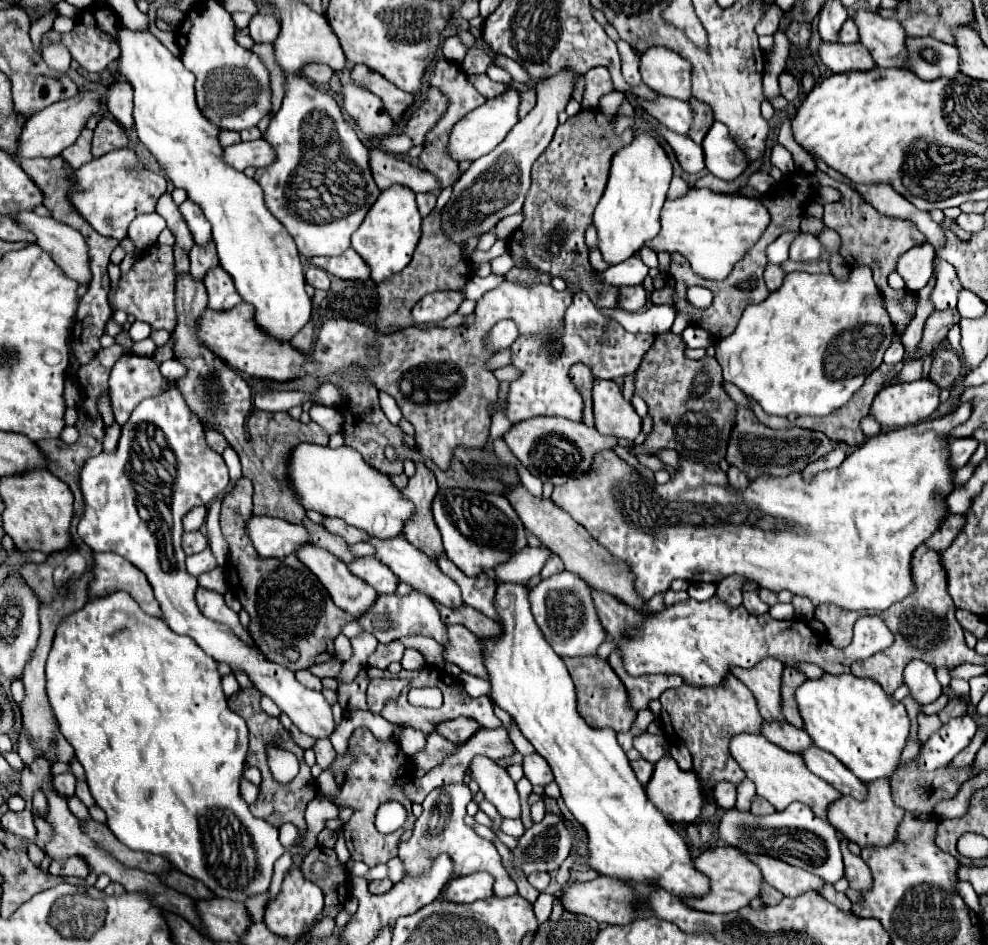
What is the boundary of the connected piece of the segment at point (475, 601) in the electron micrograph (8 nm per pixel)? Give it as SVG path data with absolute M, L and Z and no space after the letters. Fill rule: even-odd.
M447 555L437 557L437 565L447 577L451 577L459 585L465 605L485 613L491 619L497 619L497 613L493 607L493 595L495 595L495 581L493 579L489 579L485 573L481 573L479 577L465 577L457 569L457 565L453 565L447 559Z

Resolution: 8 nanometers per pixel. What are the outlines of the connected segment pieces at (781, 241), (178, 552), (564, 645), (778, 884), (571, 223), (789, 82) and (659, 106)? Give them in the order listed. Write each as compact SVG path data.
M785 233L785 235L781 235L777 241L773 241L773 243L769 245L769 249L767 249L767 261L769 261L769 263L775 263L775 265L783 263L785 257L787 257L789 245L791 245L791 241L793 241L795 235L797 235L797 233Z
M173 385L171 391L145 399L133 409L121 429L119 449L113 455L101 453L85 461L81 469L85 513L77 533L93 551L119 553L145 573L155 589L163 619L175 633L193 637L215 661L243 669L255 687L289 715L293 725L315 739L325 739L335 731L331 705L325 697L319 691L305 689L293 671L261 657L253 647L237 639L227 625L205 619L195 603L197 579L185 571L181 519L195 505L209 505L217 495L223 495L227 485L229 475L223 457L209 449L203 425Z
M563 571L555 577L543 579L539 585L535 585L529 593L531 599L531 611L539 625L539 629L545 635L545 641L553 647L553 651L559 657L577 657L577 655L595 655L595 649L605 641L607 633L599 623L599 617L595 613L589 585L569 573Z
M749 855L749 859L761 869L763 879L785 897L797 897L807 891L817 891L823 885L823 881L813 873L787 865L785 861L777 861L769 855Z
M625 99L619 107L619 111L615 115L607 115L601 109L595 109L593 113L585 113L579 111L575 117L569 117L563 125L557 127L553 141L549 143L549 147L543 151L543 155L533 163L533 171L531 171L531 189L527 193L525 205L523 205L523 223L517 231L513 231L513 235L509 235L507 239L507 247L509 247L509 255L515 261L515 267L519 269L539 269L539 273L551 275L551 277L563 277L565 281L571 283L579 283L583 287L583 291L591 297L605 297L611 295L609 287L603 285L593 285L595 279L595 271L589 263L589 251L585 247L585 231L587 227L593 223L593 211L599 203L599 199L603 197L605 185L607 185L607 177L609 177L609 165L611 165L611 157L615 153L615 149L627 145L633 139L633 129L627 129L625 133L617 135L615 133L615 123L619 115L627 115L631 117L635 113L633 105L629 103L629 99Z
M789 71L781 73L779 85L781 85L781 95L787 101L795 101L797 99L797 95L799 95L799 81L797 81L797 77L793 73L789 73Z
M661 95L657 101L649 103L639 99L641 107L655 117L661 125L665 125L667 129L679 133L679 135L687 135L691 125L693 125L693 109L687 101L677 101L673 97L665 97Z

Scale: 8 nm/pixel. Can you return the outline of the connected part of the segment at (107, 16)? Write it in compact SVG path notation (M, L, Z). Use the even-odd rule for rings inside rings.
M93 3L89 5L89 9L81 11L75 23L75 29L69 33L57 33L57 31L49 31L43 35L41 39L41 47L47 47L47 43L55 45L61 43L69 49L71 57L87 71L103 71L111 61L117 59L119 51L115 45L115 35L117 35L117 15L113 13L113 9L105 3Z

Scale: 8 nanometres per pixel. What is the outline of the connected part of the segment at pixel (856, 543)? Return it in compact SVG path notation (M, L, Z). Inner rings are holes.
M961 405L961 409L957 409L955 413L943 415L939 419L921 421L917 425L909 425L903 429L883 431L875 437L869 437L837 469L821 471L821 473L813 475L813 479L809 479L809 481L803 477L803 473L789 473L789 477L757 477L757 481L749 481L749 485L745 489L733 489L733 485L729 485L725 471L711 469L699 461L689 461L689 459L679 459L679 467L677 467L675 475L665 485L659 485L655 479L647 479L641 473L637 473L631 463L627 463L625 459L621 459L613 451L605 449L601 453L595 453L593 465L583 477L567 481L561 487L555 487L551 499L561 509L565 509L579 525L583 525L589 531L589 535L599 545L603 545L615 559L629 565L631 573L635 575L635 591L645 599L651 599L655 593L667 591L671 587L673 579L685 579L689 583L701 583L703 581L703 583L717 585L725 577L739 575L747 583L755 583L759 589L769 589L773 593L789 589L795 595L809 597L815 605L835 603L837 607L853 609L853 611L885 611L893 603L901 601L903 597L907 597L913 591L913 581L911 581L911 571L909 571L911 553L937 529L939 521L947 515L945 497L955 489L953 471L949 471L949 465L947 465L947 457L949 457L949 453L945 449L949 443L947 435L953 427L965 423L969 419L969 415L971 415L971 405ZM935 491L941 491L941 499L935 499Z

